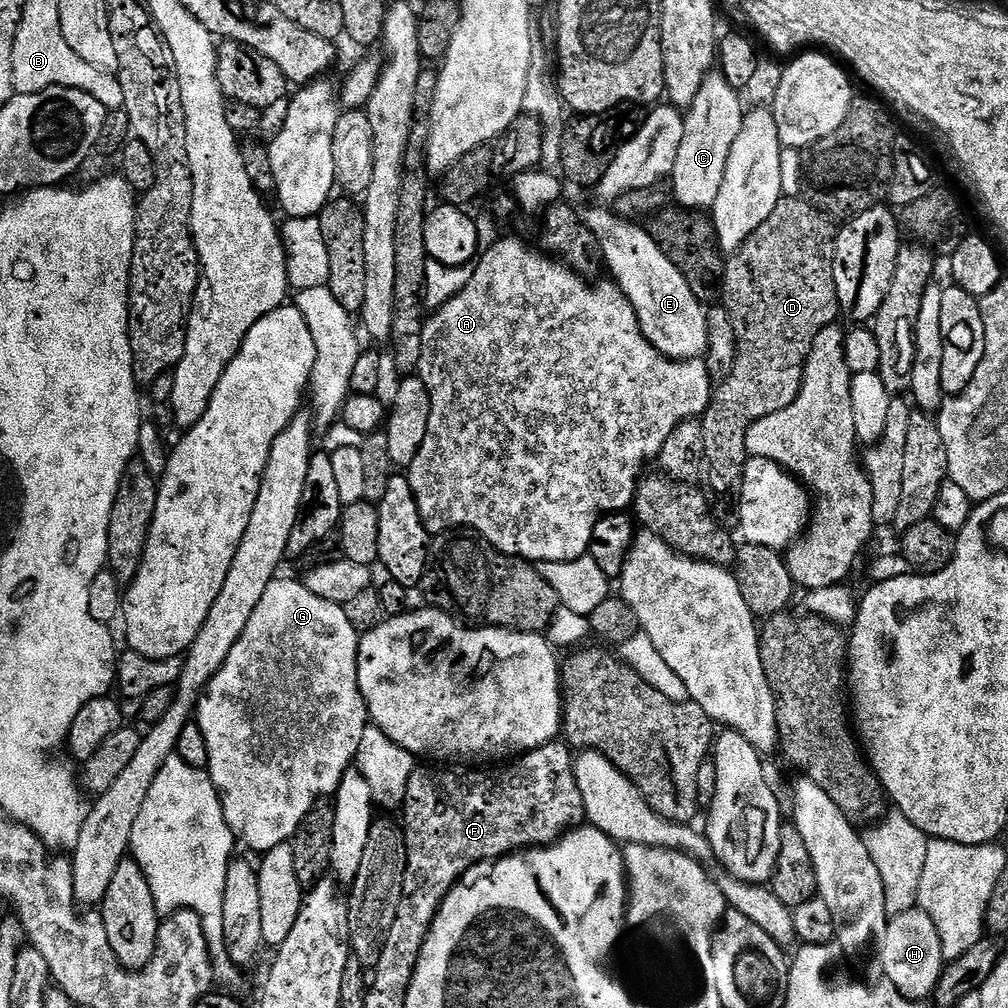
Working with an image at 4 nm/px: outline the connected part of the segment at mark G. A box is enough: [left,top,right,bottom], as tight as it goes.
[194,578,370,854]

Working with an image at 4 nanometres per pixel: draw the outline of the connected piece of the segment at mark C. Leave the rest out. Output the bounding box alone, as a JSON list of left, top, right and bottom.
[670,70,746,210]

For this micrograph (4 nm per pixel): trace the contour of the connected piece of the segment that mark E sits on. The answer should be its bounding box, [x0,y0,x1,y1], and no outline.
[584,204,708,360]

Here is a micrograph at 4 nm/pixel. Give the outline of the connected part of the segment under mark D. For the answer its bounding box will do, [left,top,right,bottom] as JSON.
[704,196,841,496]

